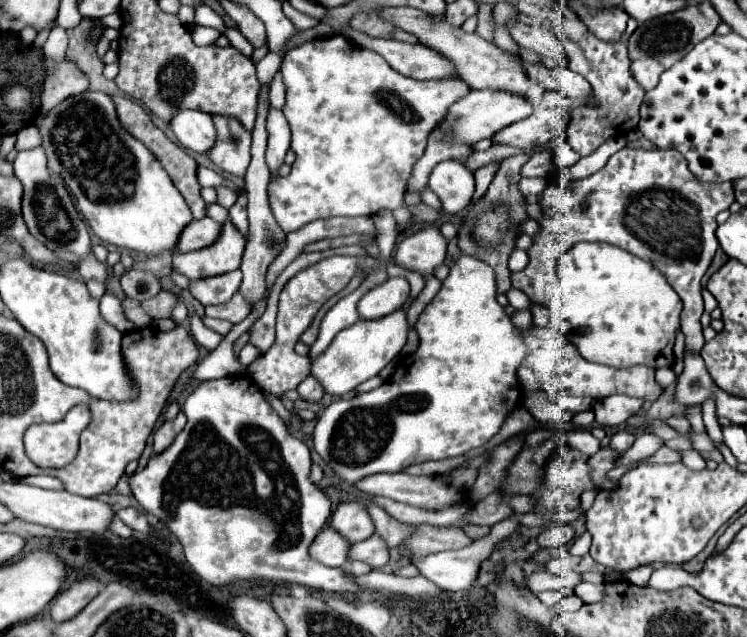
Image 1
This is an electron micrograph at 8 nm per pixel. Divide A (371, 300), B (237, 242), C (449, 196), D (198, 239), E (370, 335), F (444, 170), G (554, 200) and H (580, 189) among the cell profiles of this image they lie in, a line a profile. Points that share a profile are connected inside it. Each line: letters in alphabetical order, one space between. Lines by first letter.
A
B
C F
D
E
G H

